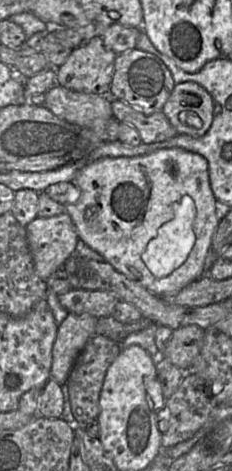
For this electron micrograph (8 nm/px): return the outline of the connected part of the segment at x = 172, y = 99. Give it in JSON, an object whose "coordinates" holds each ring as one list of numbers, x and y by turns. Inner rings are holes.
{"coordinates":[[196,82,175,84,174,89,161,111,176,129,178,135,194,138,202,137,210,129,214,119,214,100,209,92],[183,112,193,112,202,121,200,128,183,124,179,116]]}

